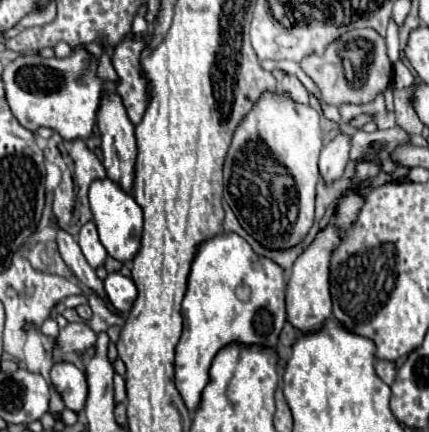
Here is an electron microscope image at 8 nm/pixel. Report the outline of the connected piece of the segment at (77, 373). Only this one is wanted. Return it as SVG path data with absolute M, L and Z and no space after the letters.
M57 361L51 369L51 383L61 393L65 407L79 413L87 399L87 375L69 361Z

